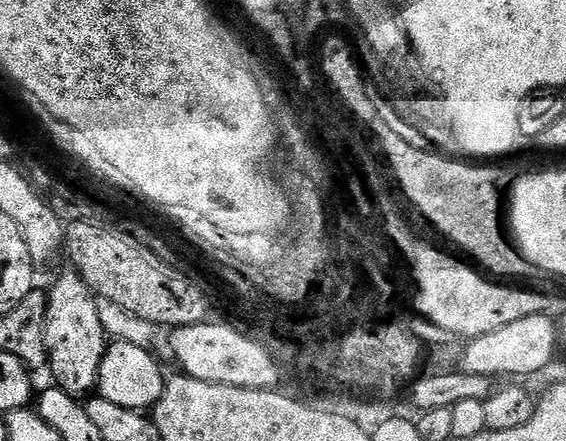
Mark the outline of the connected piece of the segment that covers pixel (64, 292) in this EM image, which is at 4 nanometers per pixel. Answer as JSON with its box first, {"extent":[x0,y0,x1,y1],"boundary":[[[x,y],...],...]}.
{"extent":[44,271,106,399],"boundary":[[[67,271],[52,285],[48,293],[48,306],[44,309],[44,341],[46,365],[52,368],[55,388],[77,399],[87,398],[97,392],[100,368],[106,348],[106,334],[98,319],[96,297],[79,273]]]}

